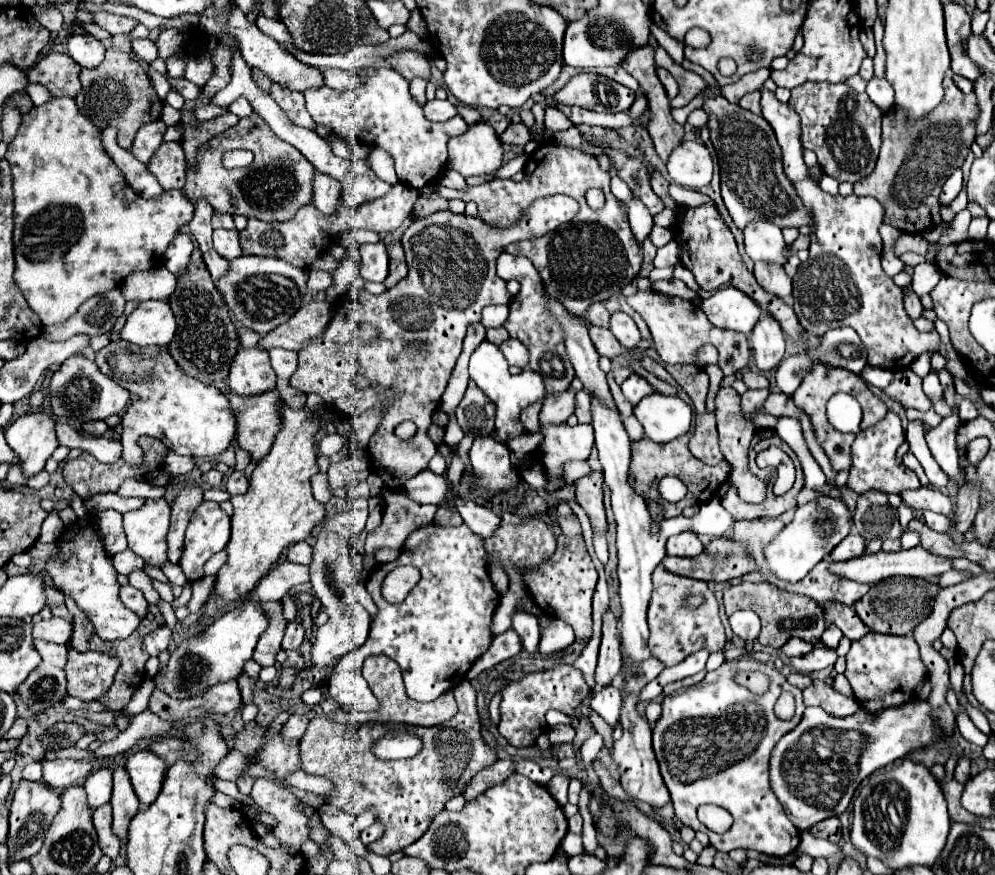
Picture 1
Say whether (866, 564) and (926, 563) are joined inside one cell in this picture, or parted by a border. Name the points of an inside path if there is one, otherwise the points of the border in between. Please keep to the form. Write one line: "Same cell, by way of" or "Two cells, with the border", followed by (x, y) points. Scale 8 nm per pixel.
Same cell, by way of (896, 567)

